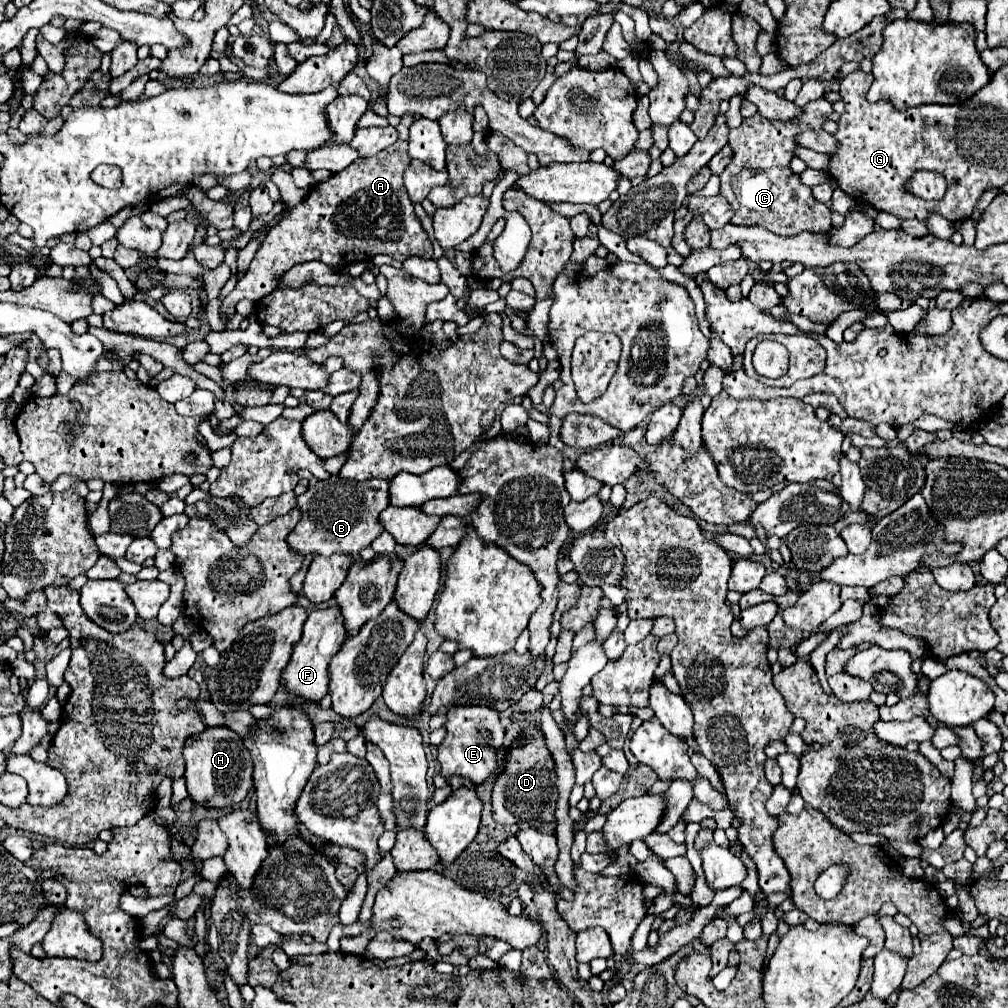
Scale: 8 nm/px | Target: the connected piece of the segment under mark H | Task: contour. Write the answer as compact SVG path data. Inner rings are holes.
M206 728L184 746L186 788L194 804L204 808L228 808L240 804L252 786L252 758L244 742L230 728Z

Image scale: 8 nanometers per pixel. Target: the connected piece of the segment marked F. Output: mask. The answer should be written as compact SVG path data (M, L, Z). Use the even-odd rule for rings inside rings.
M338 606L328 610L316 610L304 622L302 638L294 644L290 662L282 672L284 688L292 698L302 698L306 702L320 702L328 694L328 664L332 656L340 650L340 644L346 638L346 630L342 624L342 614Z

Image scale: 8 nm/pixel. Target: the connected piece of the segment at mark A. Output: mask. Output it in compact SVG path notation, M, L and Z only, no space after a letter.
M398 140L374 158L358 158L346 170L310 188L304 202L294 206L266 236L248 272L224 298L220 314L232 318L238 300L262 300L280 286L280 276L296 264L322 260L330 268L346 268L352 262L366 262L376 254L404 262L412 256L432 258L432 242L414 214L404 188L404 170L410 164L408 142Z

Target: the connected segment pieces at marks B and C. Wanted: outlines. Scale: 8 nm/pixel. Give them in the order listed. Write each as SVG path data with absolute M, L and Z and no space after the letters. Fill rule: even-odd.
M330 476L322 482L318 480L314 486L308 486L302 496L298 496L302 520L288 534L288 546L302 556L332 556L336 552L358 554L384 532L378 516L384 508L388 508L388 504L388 480L372 478L364 482L350 482L340 476Z
M826 98L808 102L804 114L796 120L778 122L760 114L744 118L738 128L730 130L730 148L734 150L730 164L720 174L720 194L730 200L734 216L730 224L738 226L762 226L774 234L796 236L800 232L826 232L830 222L830 208L812 198L808 186L800 182L800 176L790 170L790 160L798 148L794 136L804 130L822 130L826 114L832 112L832 104Z

